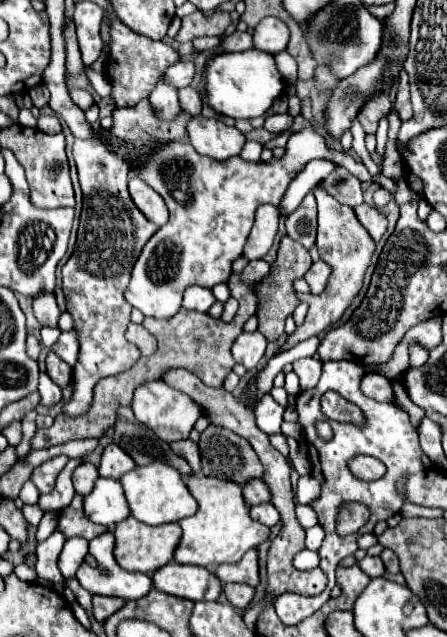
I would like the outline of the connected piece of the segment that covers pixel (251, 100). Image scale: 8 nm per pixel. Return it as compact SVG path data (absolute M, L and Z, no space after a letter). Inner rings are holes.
M250 48L246 52L226 52L216 56L208 68L208 100L212 108L230 118L256 118L266 114L276 98L286 90L284 78L276 68L274 56Z

